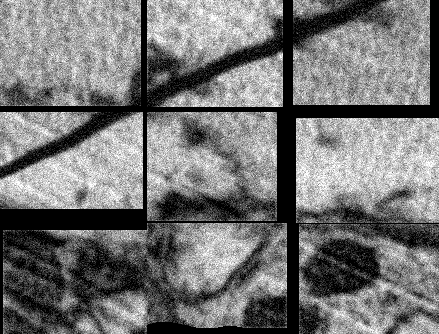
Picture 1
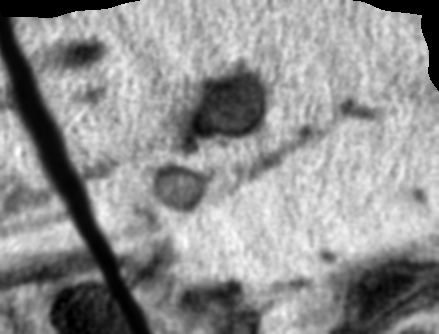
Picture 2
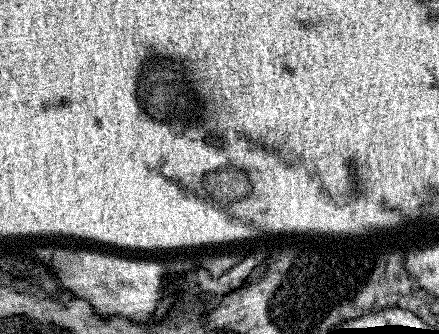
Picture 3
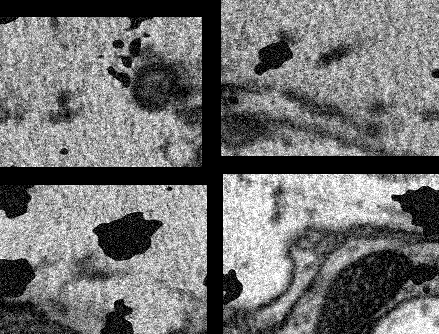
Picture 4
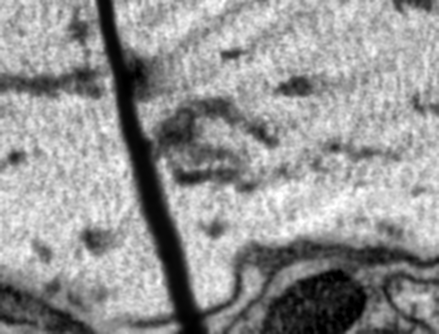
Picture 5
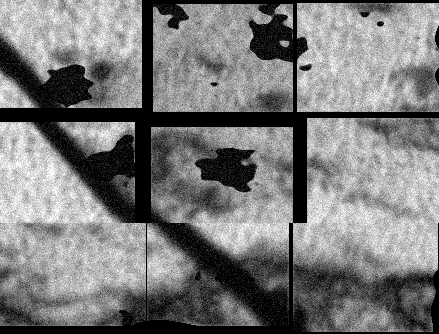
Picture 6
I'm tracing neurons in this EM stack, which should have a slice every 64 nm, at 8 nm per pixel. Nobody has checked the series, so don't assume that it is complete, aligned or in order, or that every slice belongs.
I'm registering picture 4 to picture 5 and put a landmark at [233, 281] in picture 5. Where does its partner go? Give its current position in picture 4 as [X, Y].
[291, 270]

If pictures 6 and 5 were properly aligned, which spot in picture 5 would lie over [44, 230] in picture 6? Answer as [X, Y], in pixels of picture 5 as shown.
[101, 243]

